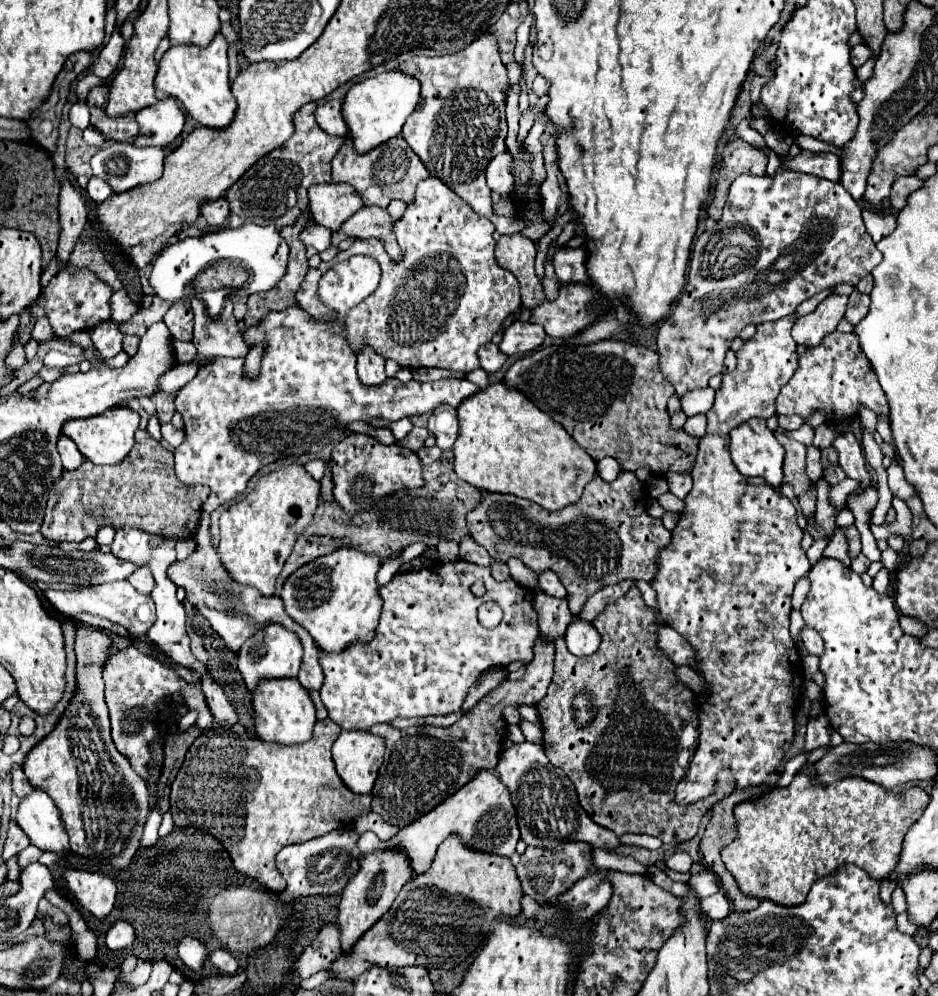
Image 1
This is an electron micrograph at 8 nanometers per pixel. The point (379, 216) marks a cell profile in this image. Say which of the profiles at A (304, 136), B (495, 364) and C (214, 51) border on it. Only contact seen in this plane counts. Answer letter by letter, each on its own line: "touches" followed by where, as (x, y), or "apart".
A: apart
B: apart
C: apart

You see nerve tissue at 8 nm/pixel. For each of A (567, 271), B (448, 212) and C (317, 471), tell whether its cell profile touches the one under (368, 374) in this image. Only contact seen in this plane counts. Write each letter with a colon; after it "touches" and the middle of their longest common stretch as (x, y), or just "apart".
A: apart
B: touches (373, 351)
C: apart

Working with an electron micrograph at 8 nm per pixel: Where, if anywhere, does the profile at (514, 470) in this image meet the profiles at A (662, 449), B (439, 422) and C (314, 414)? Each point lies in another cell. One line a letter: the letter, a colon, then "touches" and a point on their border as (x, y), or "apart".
A: touches (551, 419)
B: touches (458, 428)
C: touches (469, 398)

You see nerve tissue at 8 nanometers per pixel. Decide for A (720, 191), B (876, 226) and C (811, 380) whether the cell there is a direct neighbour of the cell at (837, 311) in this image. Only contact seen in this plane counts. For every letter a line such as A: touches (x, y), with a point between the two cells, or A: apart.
A: apart
B: apart
C: touches (822, 339)

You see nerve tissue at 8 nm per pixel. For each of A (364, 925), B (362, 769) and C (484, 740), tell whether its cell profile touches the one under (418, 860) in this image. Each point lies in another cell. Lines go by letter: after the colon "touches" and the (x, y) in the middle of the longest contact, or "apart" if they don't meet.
A: touches (394, 850)
B: apart
C: touches (448, 797)

